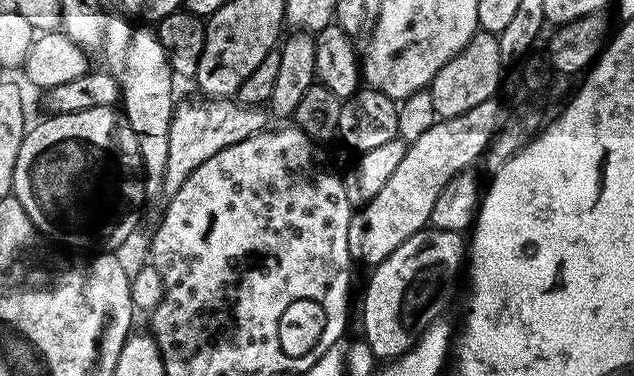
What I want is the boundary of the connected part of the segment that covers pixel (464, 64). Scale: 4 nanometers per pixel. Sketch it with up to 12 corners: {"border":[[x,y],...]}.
{"border":[[480,30],[428,86],[438,117],[494,99],[503,61]]}

